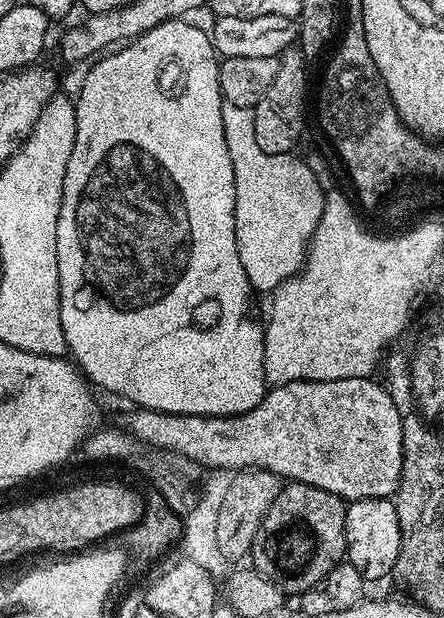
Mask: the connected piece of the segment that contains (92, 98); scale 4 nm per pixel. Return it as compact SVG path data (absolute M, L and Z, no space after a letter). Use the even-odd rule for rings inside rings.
M186 19L165 21L156 27L152 27L148 32L141 33L133 41L99 56L89 66L91 69L87 71L86 78L82 81L82 90L78 93L78 106L74 109L74 126L72 126L74 146L72 147L72 155L68 159L68 171L64 171L60 219L57 223L56 257L60 267L60 321L64 323L64 337L69 356L74 364L86 374L86 380L90 382L91 386L97 387L99 390L101 390L100 388L107 389L108 392L115 393L118 397L127 397L128 400L134 401L130 403L144 409L155 409L165 413L200 415L201 417L232 417L235 413L246 413L252 407L256 407L262 402L262 397L266 394L268 382L264 375L264 329L260 321L257 321L250 314L250 296L252 296L250 280L244 271L244 263L240 263L240 251L236 247L236 227L234 226L232 212L232 170L228 147L224 143L222 134L222 107L224 102L222 100L222 88L218 82L220 58L214 52L211 34L207 30L205 33L198 25L189 25L188 22L189 20Z

